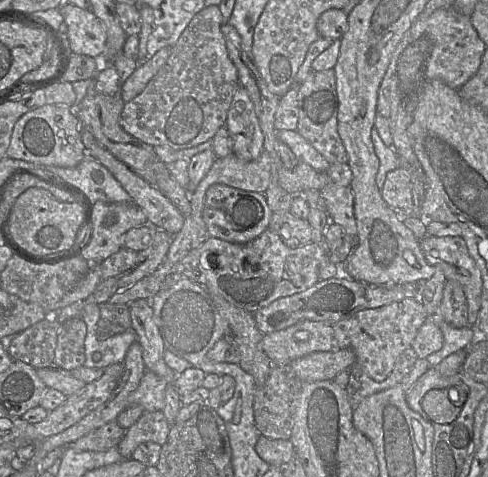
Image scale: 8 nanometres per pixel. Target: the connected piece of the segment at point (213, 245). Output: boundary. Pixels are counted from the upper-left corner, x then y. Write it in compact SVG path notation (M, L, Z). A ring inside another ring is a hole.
M269 228L254 240L244 244L230 243L209 236L179 262L162 263L154 272L132 287L115 293L108 303L128 305L137 299L151 300L163 289L167 276L181 273L203 286L209 294L218 295L235 307L254 315L275 300L304 292L318 283L319 270L327 262L330 262L329 255L318 244L312 242L292 249ZM211 255L216 256L216 264L211 263Z

